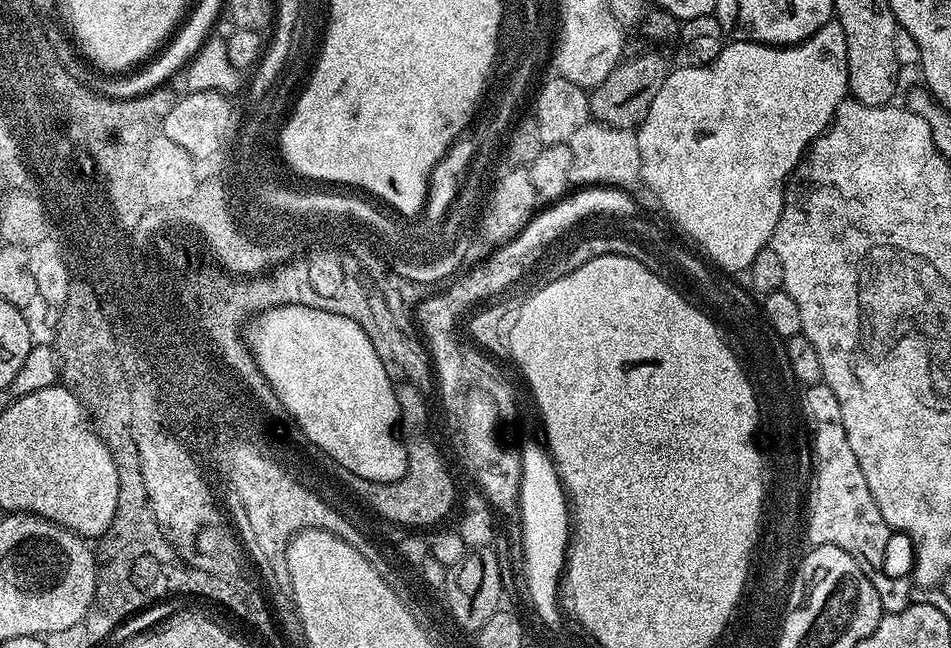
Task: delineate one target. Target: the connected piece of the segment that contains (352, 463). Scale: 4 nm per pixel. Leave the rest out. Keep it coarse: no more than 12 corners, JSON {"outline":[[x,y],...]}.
{"outline":[[283,304],[250,348],[314,446],[393,484],[408,452],[366,330]]}

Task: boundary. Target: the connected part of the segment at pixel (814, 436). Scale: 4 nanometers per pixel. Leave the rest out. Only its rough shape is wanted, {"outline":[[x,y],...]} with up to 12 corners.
{"outline":[[803,389],[813,540],[846,550],[881,613],[913,603],[884,573],[888,527],[850,450],[842,406]]}

